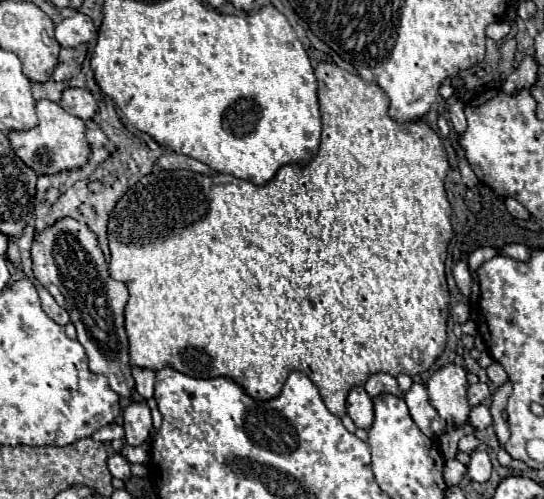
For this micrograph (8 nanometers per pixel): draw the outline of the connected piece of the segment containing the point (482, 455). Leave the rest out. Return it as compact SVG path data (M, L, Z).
M473 451L471 453L471 461L467 465L467 473L473 481L477 483L485 483L491 477L491 459L487 451Z

